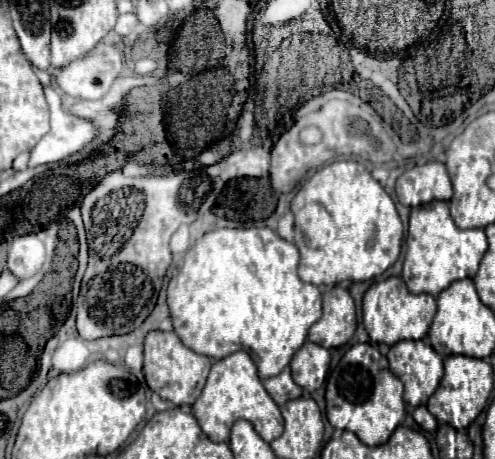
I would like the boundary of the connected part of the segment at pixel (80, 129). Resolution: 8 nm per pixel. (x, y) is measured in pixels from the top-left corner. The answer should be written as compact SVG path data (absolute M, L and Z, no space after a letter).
M46 88L46 98L50 102L52 114L50 132L32 148L28 168L70 158L78 154L86 144L90 144L94 138L98 138L98 126L88 118L80 118L66 112L60 96L52 88Z

